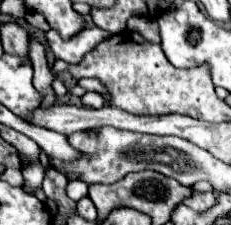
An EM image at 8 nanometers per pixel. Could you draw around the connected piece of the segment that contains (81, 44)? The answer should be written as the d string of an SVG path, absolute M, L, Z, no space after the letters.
M88 24L88 28L82 28L70 40L60 38L56 30L48 30L46 38L48 38L48 46L56 54L56 58L60 58L68 64L76 64L82 60L82 56L86 52L90 52L90 48L94 48L94 44L100 44L104 38L108 38L108 32L100 30L94 24Z

